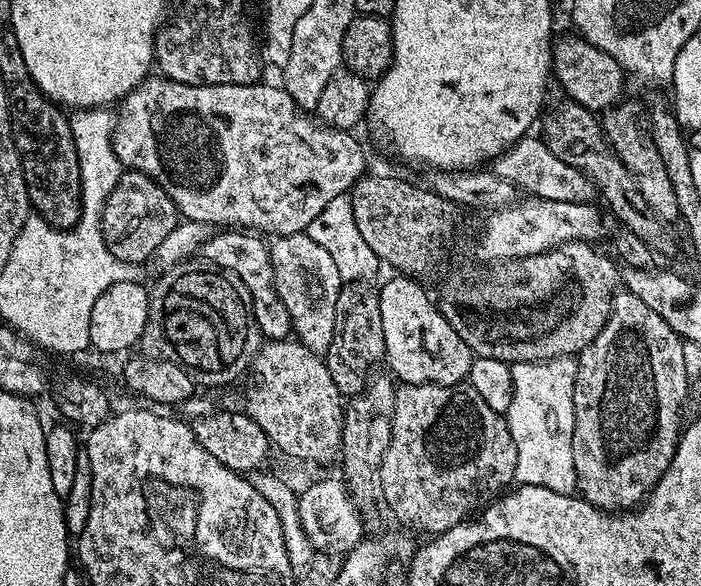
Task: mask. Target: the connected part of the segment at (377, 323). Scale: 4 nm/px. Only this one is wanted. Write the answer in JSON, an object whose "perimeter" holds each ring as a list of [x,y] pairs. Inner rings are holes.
{"perimeter":[[[362,280],[345,283],[338,294],[334,338],[326,353],[326,363],[334,386],[338,386],[344,398],[358,395],[370,379],[371,368],[385,359],[380,294],[372,286]]]}

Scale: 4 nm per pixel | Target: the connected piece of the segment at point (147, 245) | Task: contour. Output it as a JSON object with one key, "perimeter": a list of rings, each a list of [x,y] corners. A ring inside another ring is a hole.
{"perimeter":[[[124,170],[118,178],[118,186],[114,186],[114,190],[110,190],[110,198],[106,198],[100,229],[110,254],[114,254],[114,258],[126,265],[135,266],[155,255],[166,234],[170,234],[177,223],[176,204],[170,194],[166,194],[166,190],[162,190],[162,186],[154,182],[154,178],[142,172]]]}

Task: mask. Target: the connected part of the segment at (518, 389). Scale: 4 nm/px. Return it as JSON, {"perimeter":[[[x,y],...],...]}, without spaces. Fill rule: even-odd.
{"perimeter":[[[559,356],[530,364],[512,364],[512,381],[514,390],[506,419],[518,454],[515,483],[546,486],[546,490],[573,495],[577,491],[572,449],[576,360]]]}

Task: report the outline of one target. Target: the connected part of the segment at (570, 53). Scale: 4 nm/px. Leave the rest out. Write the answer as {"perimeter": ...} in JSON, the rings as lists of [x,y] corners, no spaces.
{"perimeter":[[[581,36],[555,37],[552,45],[552,76],[564,87],[564,92],[573,104],[581,104],[586,110],[603,114],[621,103],[624,92],[624,68],[606,50],[594,46]]]}

